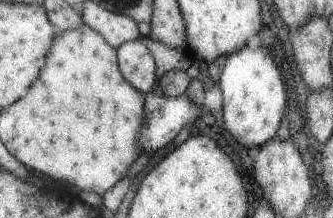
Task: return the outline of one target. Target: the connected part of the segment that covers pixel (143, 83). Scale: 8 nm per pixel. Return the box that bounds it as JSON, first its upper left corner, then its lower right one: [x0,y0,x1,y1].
[118,39,156,94]

